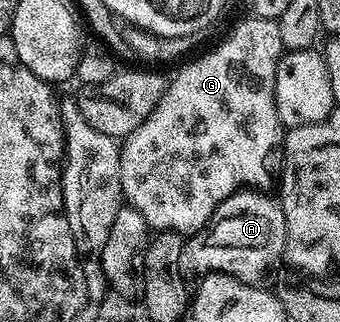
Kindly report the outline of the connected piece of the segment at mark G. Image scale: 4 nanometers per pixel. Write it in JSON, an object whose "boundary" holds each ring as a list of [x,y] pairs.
{"boundary":[[[248,17],[243,19],[212,51],[204,53],[200,59],[192,58],[192,63],[184,62],[183,68],[179,71],[176,79],[172,78],[167,87],[167,92],[158,105],[153,109],[142,125],[140,125],[133,134],[126,136],[121,143],[120,157],[120,185],[123,187],[123,198],[130,206],[145,217],[148,228],[156,232],[177,231],[180,235],[187,237],[192,233],[200,231],[202,227],[207,226],[215,218],[217,205],[225,201],[236,191],[247,189],[267,189],[271,183],[271,174],[280,170],[283,162],[283,136],[285,128],[282,121],[277,117],[277,101],[275,100],[275,78],[277,77],[277,65],[279,59],[284,53],[283,42],[281,41],[281,29],[278,22],[274,19],[257,19]]]}

